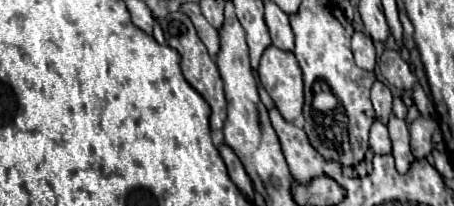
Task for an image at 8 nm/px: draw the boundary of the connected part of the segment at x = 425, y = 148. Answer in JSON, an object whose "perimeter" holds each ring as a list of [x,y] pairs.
{"perimeter":[[[418,117],[416,121],[410,123],[410,135],[412,135],[412,153],[416,159],[424,159],[432,151],[432,133],[438,127],[434,119],[424,119]]]}

